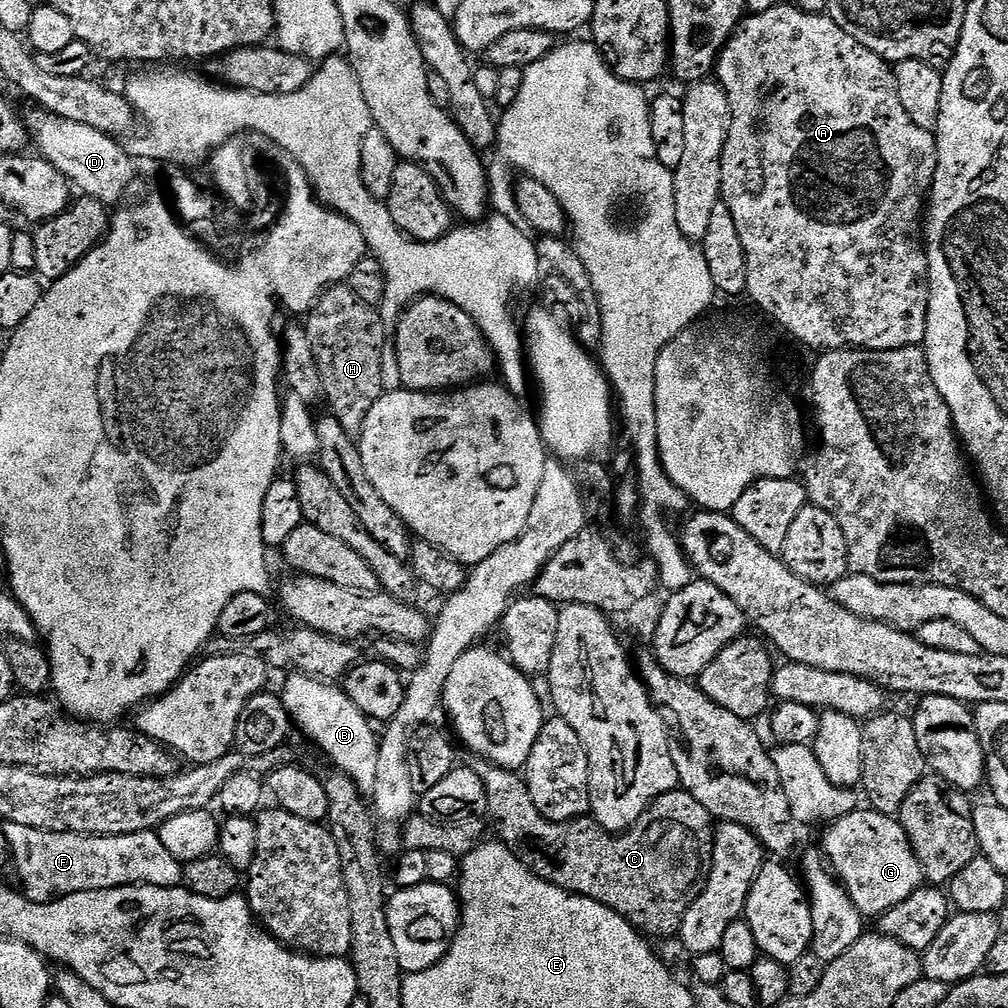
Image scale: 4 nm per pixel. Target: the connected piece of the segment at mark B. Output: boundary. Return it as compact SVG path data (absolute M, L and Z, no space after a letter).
M300 673L287 676L280 697L289 721L330 758L337 771L351 778L364 799L371 799L380 753L379 735L374 732L371 720L352 702L343 687Z

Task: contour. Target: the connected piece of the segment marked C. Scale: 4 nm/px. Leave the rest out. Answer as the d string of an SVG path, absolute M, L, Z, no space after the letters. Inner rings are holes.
M476 758L473 761L470 767L482 780L482 786L486 786L487 815L492 816L493 822L496 823L496 828L500 831L499 839L525 866L532 869L534 875L541 876L543 880L558 886L563 892L572 892L575 896L585 896L602 902L607 908L613 908L641 933L672 937L679 933L690 897L698 881L705 875L706 865L712 855L714 818L706 810L706 806L702 806L702 802L698 802L683 790L667 792L652 802L648 811L642 814L642 818L633 828L613 834L604 831L591 818L570 820L567 824L546 819L532 804L528 785L519 771L500 768L489 760ZM656 900L660 900L660 904L668 904L668 908L672 908L672 900L676 900L676 912L672 912L672 920L656 924L656 920L648 916L648 908L656 912Z

